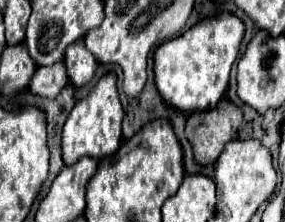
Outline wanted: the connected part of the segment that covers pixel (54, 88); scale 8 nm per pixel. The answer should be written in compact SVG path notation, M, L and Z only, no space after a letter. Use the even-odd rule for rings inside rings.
M60 61L50 67L38 67L30 81L30 91L38 97L54 99L66 85L68 85L68 75L64 63Z

